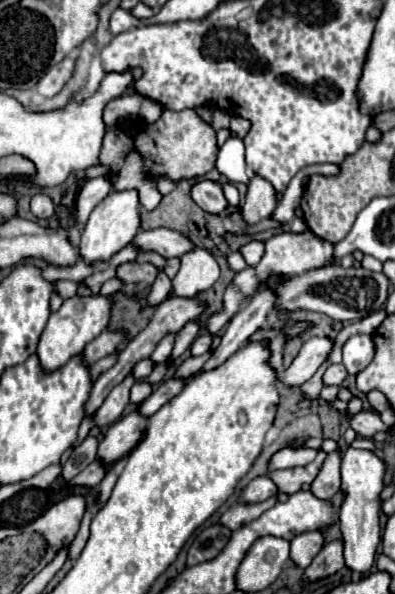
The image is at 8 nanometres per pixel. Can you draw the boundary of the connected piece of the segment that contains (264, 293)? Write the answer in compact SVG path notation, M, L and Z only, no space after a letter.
M261 288L251 300L249 304L245 304L245 308L241 308L229 322L221 344L217 346L217 350L213 352L213 356L205 362L203 370L211 370L217 368L219 364L223 364L237 348L241 348L245 342L249 342L249 338L263 326L265 316L271 312L273 308L273 294L265 288Z

